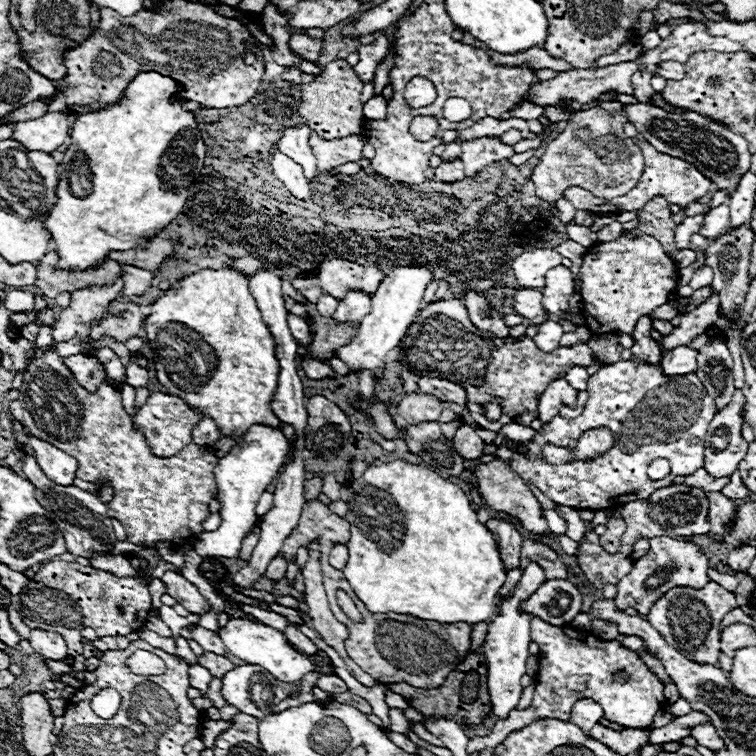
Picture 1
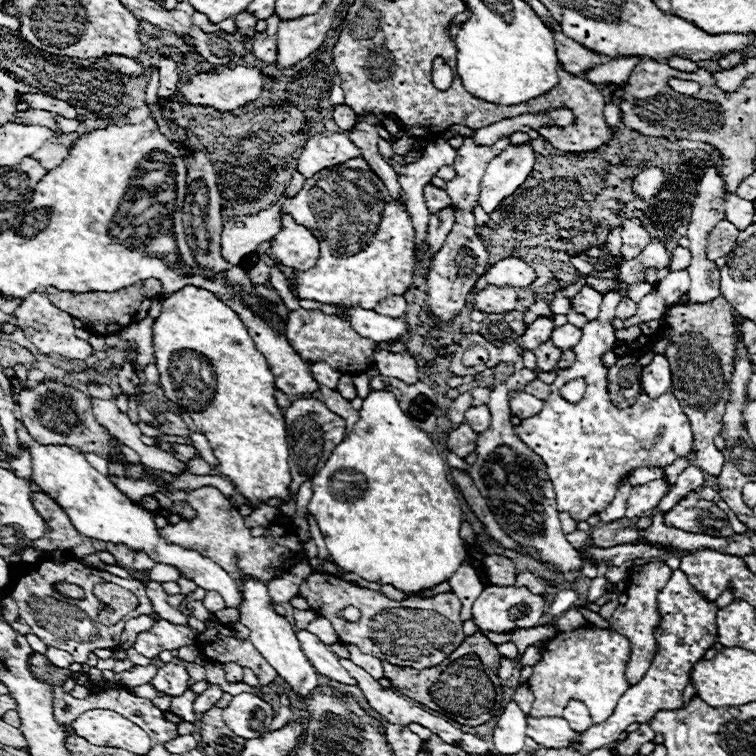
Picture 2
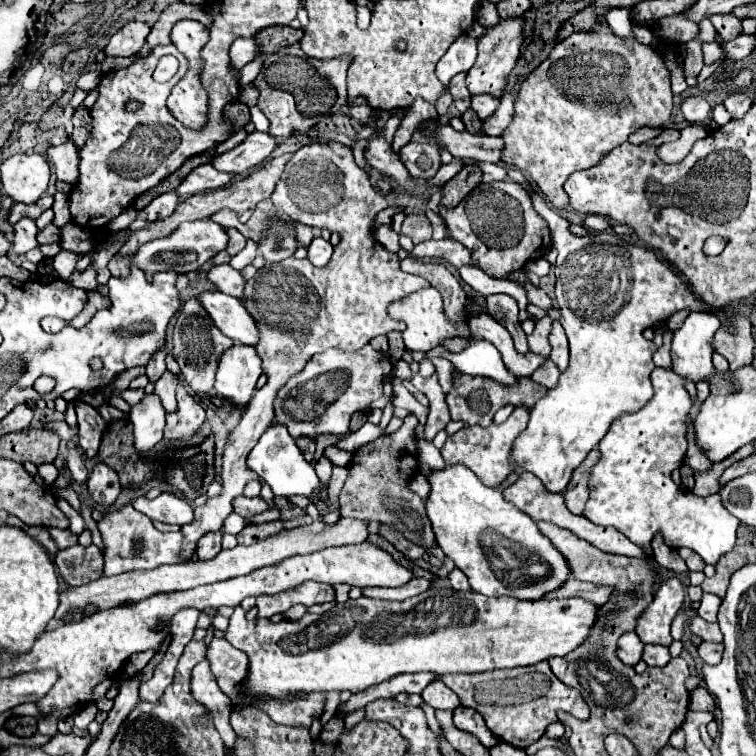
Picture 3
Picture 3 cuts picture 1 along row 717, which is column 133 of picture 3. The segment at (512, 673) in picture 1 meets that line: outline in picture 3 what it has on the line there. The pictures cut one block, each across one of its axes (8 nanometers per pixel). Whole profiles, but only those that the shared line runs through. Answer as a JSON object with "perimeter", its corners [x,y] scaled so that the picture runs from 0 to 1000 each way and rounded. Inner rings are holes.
{"perimeter":[[[214,651],[204,661],[198,661],[193,656],[180,656],[180,659],[175,659],[175,669],[183,677],[193,680],[198,688],[212,688],[220,693],[243,696],[251,688],[257,688],[257,680],[254,680],[254,672],[249,669],[249,664],[230,656],[228,651]]]}

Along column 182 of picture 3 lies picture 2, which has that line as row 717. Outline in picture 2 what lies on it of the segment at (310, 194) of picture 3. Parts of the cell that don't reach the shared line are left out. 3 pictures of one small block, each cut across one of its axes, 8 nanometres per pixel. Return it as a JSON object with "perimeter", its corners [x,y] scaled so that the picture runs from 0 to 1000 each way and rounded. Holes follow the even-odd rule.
{"perimeter":[[[696,944],[698,963],[696,971],[725,989],[749,989],[757,976],[762,976],[762,968],[746,955],[746,950],[706,950]]]}

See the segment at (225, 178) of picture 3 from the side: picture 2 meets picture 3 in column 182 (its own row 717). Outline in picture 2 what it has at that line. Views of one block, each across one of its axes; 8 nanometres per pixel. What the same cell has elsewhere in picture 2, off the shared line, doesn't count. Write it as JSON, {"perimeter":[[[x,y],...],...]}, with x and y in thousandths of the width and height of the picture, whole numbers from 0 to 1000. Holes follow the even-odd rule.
{"perimeter":[[[246,913],[241,921],[228,923],[225,942],[230,942],[233,947],[238,947],[243,955],[254,955],[254,958],[257,958],[257,955],[262,952],[262,944],[259,944],[259,942],[257,942],[257,937],[254,937],[257,923],[259,923],[259,918],[257,918],[257,915],[251,915],[251,913]]]}

